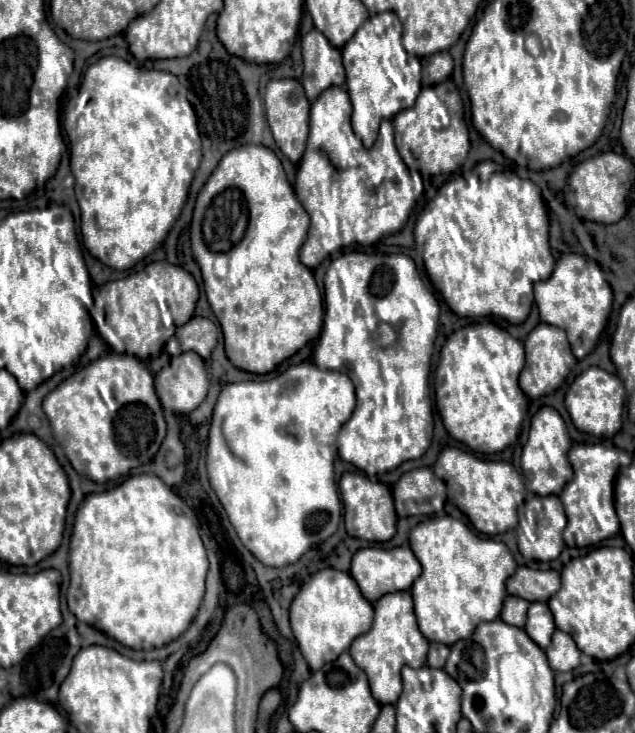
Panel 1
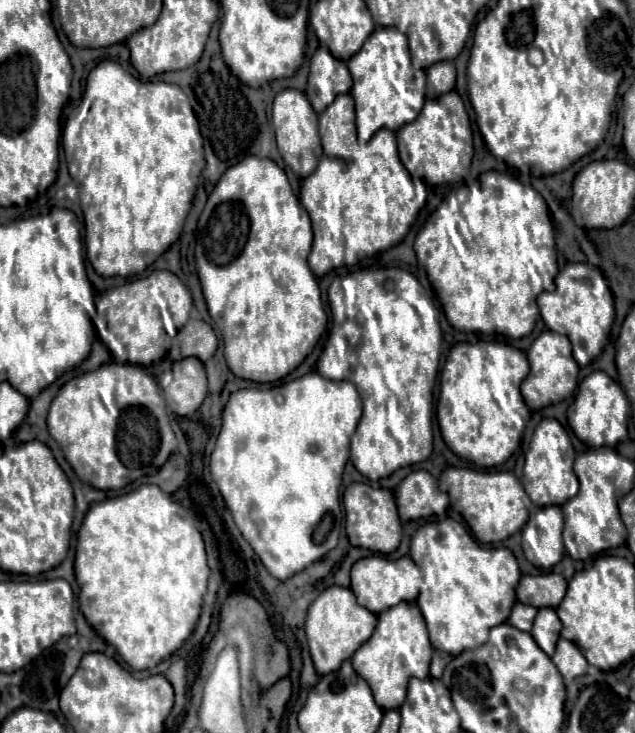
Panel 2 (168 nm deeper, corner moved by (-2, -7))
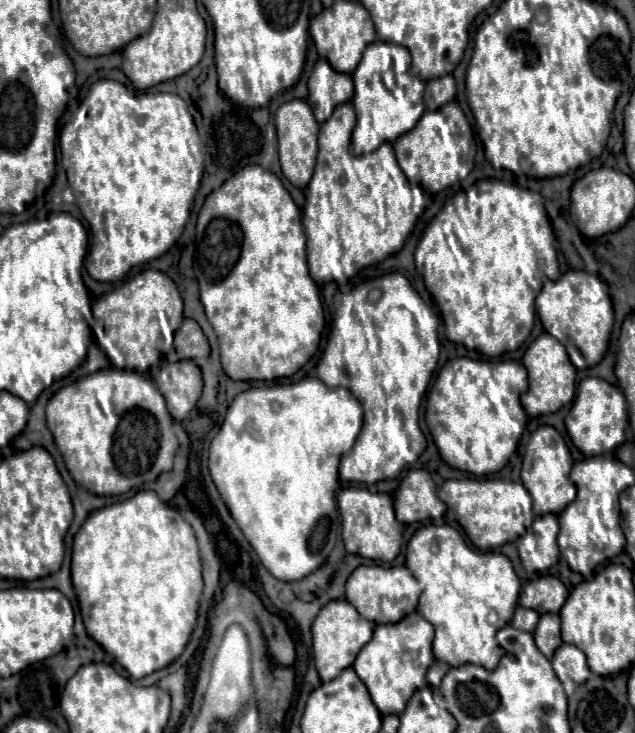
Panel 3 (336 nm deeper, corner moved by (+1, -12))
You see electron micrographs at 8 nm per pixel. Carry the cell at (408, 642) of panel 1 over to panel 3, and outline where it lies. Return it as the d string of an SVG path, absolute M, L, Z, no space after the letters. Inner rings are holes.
M418 612L404 616L394 624L378 624L372 640L360 650L352 668L366 684L376 708L386 714L400 714L416 688L426 684L426 670L434 662L432 656L434 628Z

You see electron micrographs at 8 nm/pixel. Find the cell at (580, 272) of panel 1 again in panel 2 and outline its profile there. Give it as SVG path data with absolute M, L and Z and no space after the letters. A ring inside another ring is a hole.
M569 263L555 277L555 289L543 291L537 297L537 305L545 325L551 331L569 337L573 345L573 357L581 367L591 363L603 351L603 345L613 325L615 307L613 307L613 295L607 287L607 281L595 265Z

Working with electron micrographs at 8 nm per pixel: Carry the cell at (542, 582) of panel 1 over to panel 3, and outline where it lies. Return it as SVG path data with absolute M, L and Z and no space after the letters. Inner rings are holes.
M542 576L538 580L524 584L518 604L524 608L532 608L538 614L544 614L544 612L558 614L566 596L568 596L568 590L558 578Z

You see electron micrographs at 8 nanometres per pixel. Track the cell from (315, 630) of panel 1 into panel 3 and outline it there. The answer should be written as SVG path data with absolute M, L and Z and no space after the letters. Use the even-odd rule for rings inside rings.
M330 600L318 612L312 624L312 654L322 682L334 680L344 668L352 666L358 652L372 640L372 632L374 624L370 620L364 620L364 616L360 616L360 612L356 612L348 600Z

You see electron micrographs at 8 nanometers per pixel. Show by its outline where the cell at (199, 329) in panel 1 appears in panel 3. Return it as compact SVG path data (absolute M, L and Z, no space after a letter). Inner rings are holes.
M186 318L182 322L182 328L176 330L174 334L174 345L166 355L166 360L168 362L196 360L196 358L208 358L208 354L210 354L210 346L202 328L194 320Z

